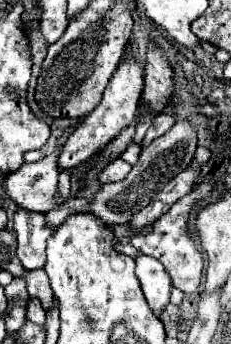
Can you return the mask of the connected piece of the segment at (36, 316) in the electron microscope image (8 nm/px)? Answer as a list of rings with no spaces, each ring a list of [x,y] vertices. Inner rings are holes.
[[[31,298],[28,302],[26,315],[27,319],[34,323],[38,323],[40,325],[45,324],[46,312],[42,308],[41,302],[36,298]]]

